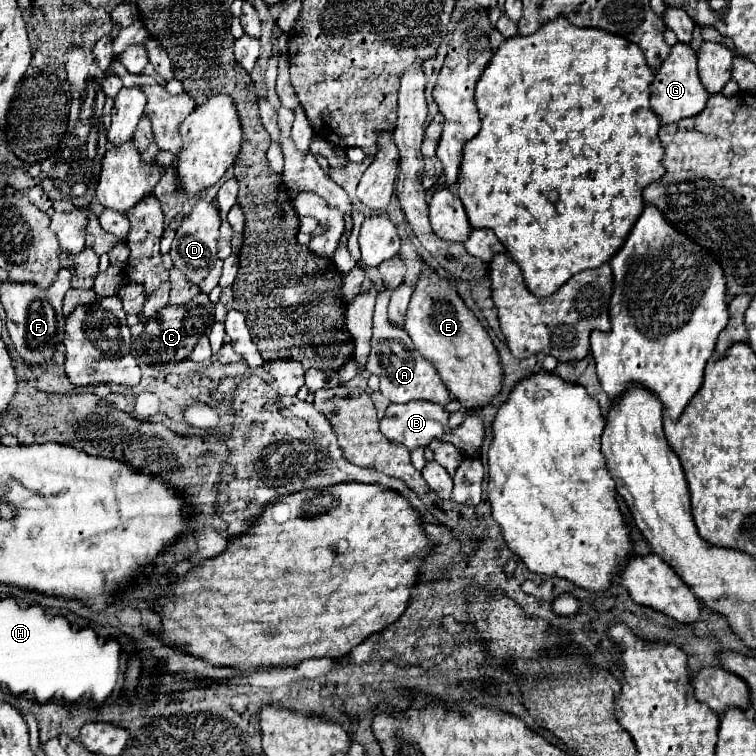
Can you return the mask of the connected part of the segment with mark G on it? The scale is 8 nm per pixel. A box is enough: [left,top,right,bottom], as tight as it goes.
[651,43,709,123]

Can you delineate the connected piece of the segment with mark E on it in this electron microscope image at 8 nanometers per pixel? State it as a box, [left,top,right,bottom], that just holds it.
[403,271,503,411]

